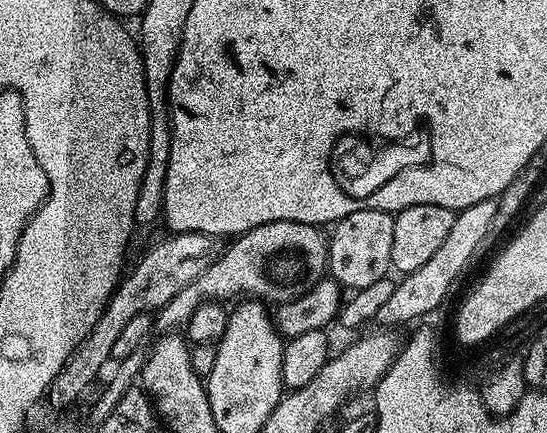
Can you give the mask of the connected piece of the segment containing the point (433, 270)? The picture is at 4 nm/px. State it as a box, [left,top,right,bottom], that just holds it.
[375,200,496,327]

